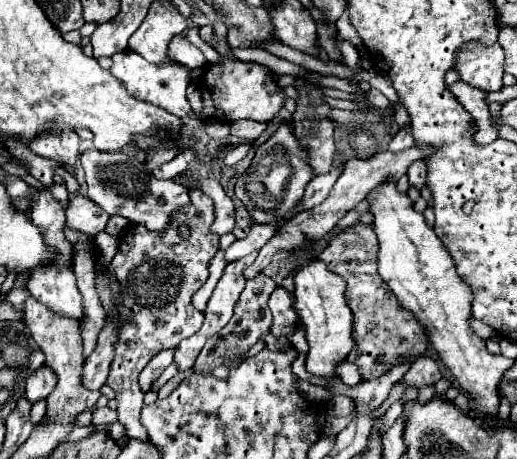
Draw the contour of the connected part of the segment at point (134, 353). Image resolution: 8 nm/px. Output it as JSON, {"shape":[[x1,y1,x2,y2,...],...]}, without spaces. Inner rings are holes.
{"shape":[[190,189,190,207,176,209,172,212,172,222,176,226,181,224,190,224,190,239,182,239,176,237,176,241,172,239,172,227,170,231,166,231,166,235,158,235,156,231,148,231,144,225,130,225,128,231,124,233,124,237,118,243,118,251,110,263,110,273,114,275,114,279,120,283,120,299,122,299,122,319,124,319,124,327,120,329,118,335,118,343,116,343,116,355,112,361,112,369,108,375,106,385,112,387,112,391,116,393,116,401,118,401,118,421,126,427,126,437,128,439,142,439,148,441,146,429,140,423,140,409,144,407,144,391,138,385,138,377,142,373,142,369,150,363,150,359,162,351,162,349,172,349,176,347,182,339,194,335,200,325,204,315,200,311,196,311,192,307,192,295,204,285,204,281,208,279,208,265,212,261,212,257,220,251,218,245,218,235,210,233,210,221,214,219,214,203,208,195,204,195,200,189]]}

